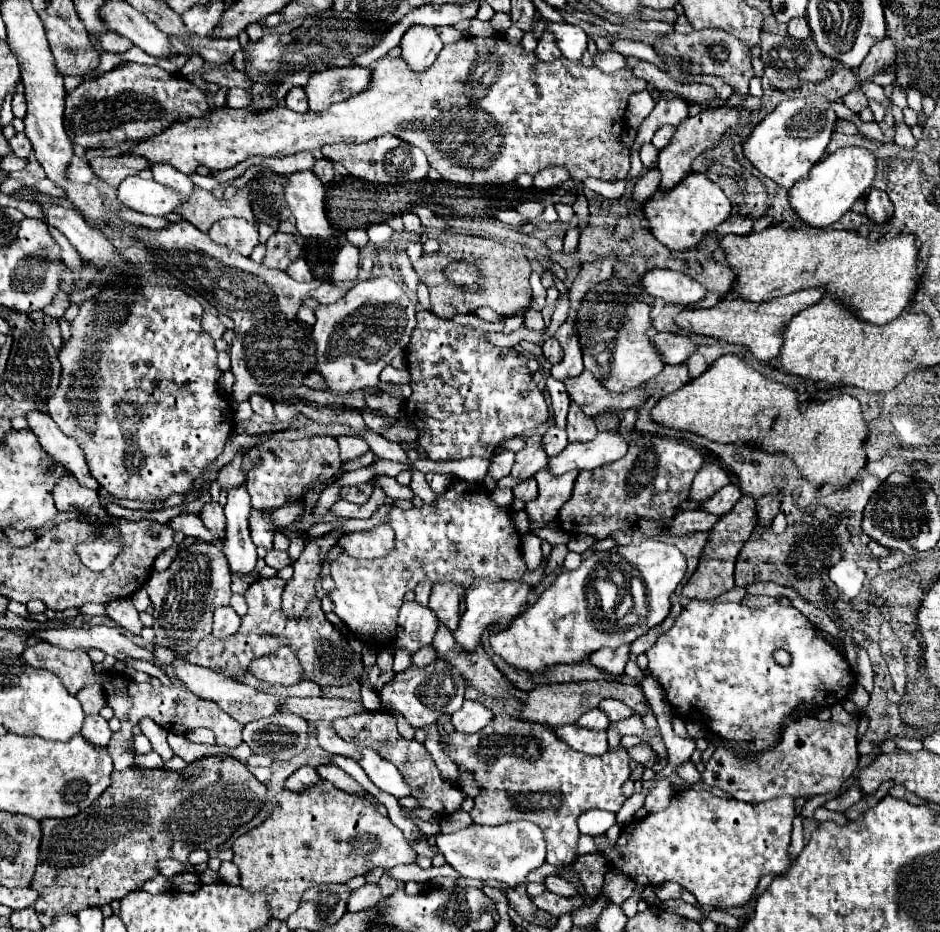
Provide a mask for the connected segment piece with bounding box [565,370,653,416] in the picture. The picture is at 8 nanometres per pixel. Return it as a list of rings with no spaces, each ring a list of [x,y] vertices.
[[[584,370],[579,378],[571,378],[565,382],[569,396],[581,406],[587,416],[595,416],[601,412],[623,412],[629,408],[639,408],[653,394],[645,388],[631,388],[627,392],[611,392],[603,382],[599,382],[590,371]]]

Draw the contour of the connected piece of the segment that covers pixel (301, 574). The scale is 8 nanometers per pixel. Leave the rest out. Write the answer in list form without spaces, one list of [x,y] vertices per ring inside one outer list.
[[[331,530],[329,534],[325,534],[317,540],[309,540],[309,544],[305,544],[305,550],[301,552],[299,560],[293,562],[295,574],[287,582],[285,592],[283,592],[283,610],[287,616],[295,618],[295,616],[303,614],[309,598],[315,596],[313,586],[319,580],[321,562],[325,560],[327,550],[333,544],[337,544],[341,534],[343,534],[343,530]]]

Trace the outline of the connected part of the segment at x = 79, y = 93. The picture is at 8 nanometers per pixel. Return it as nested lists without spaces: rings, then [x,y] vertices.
[[[129,62],[127,66],[117,66],[111,72],[105,72],[95,82],[83,82],[65,98],[65,130],[69,138],[83,148],[113,148],[123,140],[139,140],[161,134],[169,124],[181,118],[181,114],[191,118],[201,118],[209,114],[209,102],[203,90],[189,84],[179,74],[169,74],[157,66],[141,66]]]

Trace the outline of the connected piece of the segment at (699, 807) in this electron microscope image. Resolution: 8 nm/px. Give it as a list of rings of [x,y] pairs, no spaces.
[[[683,790],[675,792],[671,804],[663,812],[647,814],[641,820],[631,822],[621,830],[621,836],[613,848],[607,846],[603,836],[597,836],[597,844],[603,848],[607,862],[623,870],[631,880],[645,886],[657,886],[673,880],[689,890],[699,904],[713,908],[741,908],[745,906],[763,874],[783,874],[791,866],[787,848],[791,842],[791,824],[795,818],[793,798],[779,796],[759,804],[735,802],[733,798],[717,798],[707,790]]]

